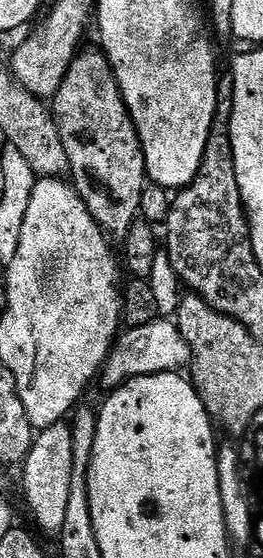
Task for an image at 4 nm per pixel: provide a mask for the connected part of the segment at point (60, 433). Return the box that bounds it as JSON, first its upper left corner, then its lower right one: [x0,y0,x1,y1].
[22,423,74,538]

